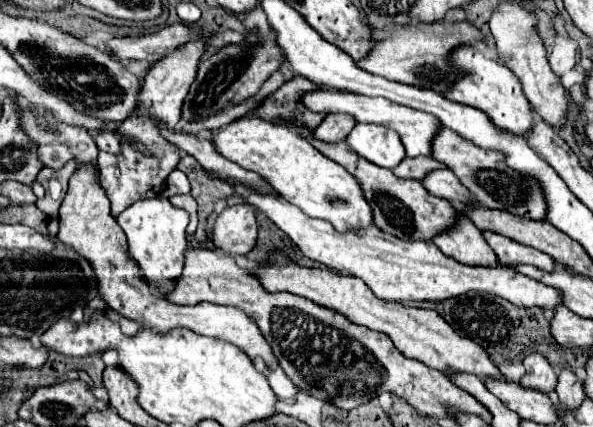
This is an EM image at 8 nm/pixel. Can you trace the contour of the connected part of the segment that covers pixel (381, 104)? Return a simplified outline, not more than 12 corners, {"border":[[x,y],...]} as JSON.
{"border":[[306,93],[314,113],[348,113],[400,135],[408,157],[430,155],[442,123],[384,97]]}

